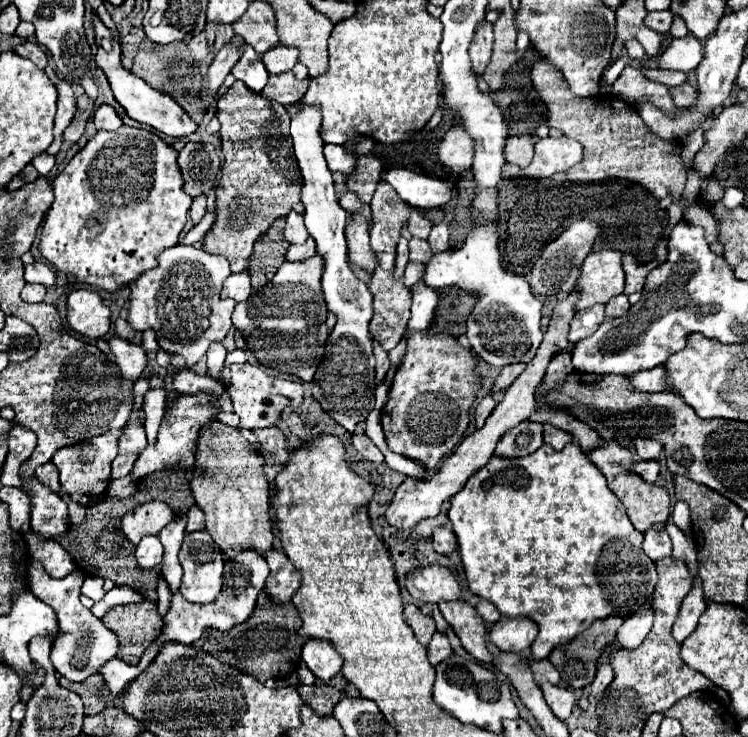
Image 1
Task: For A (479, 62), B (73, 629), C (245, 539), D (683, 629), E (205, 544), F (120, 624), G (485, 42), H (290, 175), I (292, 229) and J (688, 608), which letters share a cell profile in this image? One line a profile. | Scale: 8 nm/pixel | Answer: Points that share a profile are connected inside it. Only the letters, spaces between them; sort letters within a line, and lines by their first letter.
A G
B
C
D J
E
F
H
I

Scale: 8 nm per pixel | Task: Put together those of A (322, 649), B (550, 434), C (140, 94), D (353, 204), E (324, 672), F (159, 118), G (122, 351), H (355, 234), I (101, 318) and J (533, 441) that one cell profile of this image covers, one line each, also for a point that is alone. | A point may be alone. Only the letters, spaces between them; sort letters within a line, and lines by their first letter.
A E
B
C F
D
G
H
I
J

